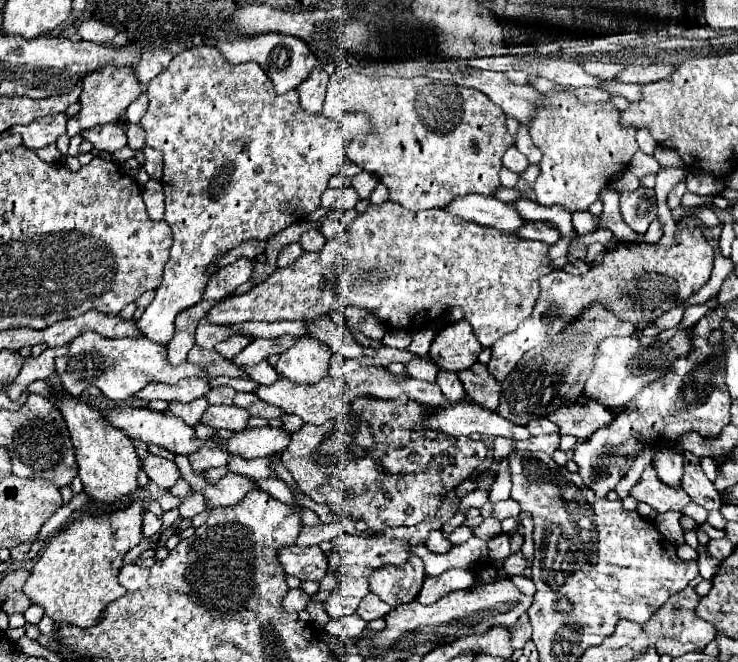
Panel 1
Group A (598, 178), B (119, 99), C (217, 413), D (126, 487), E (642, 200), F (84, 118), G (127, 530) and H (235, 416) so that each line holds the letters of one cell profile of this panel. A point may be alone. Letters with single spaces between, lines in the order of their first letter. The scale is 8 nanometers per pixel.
A
B F
C H
D
E
G

